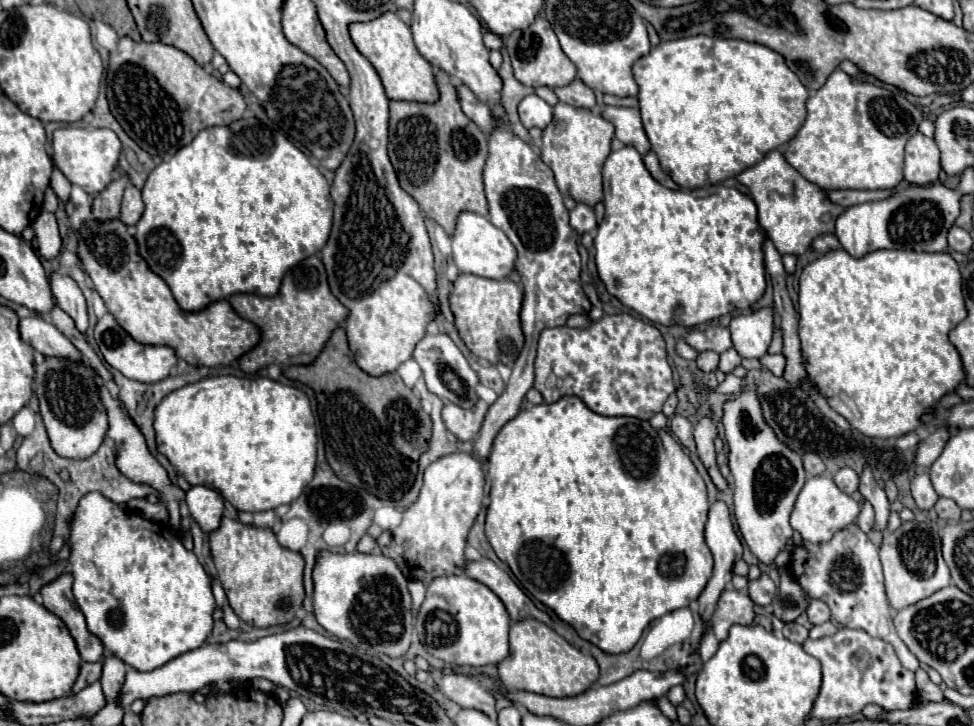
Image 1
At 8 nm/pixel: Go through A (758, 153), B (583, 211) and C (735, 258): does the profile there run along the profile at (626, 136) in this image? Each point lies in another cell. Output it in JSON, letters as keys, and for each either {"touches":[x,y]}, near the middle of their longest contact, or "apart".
{"A":{"touches":[643,128]},"B":"apart","C":{"touches":[633,147]}}

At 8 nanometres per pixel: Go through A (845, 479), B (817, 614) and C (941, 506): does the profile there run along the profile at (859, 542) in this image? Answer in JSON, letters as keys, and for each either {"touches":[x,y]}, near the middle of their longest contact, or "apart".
{"A":"apart","B":{"touches":[826,604]},"C":"apart"}

